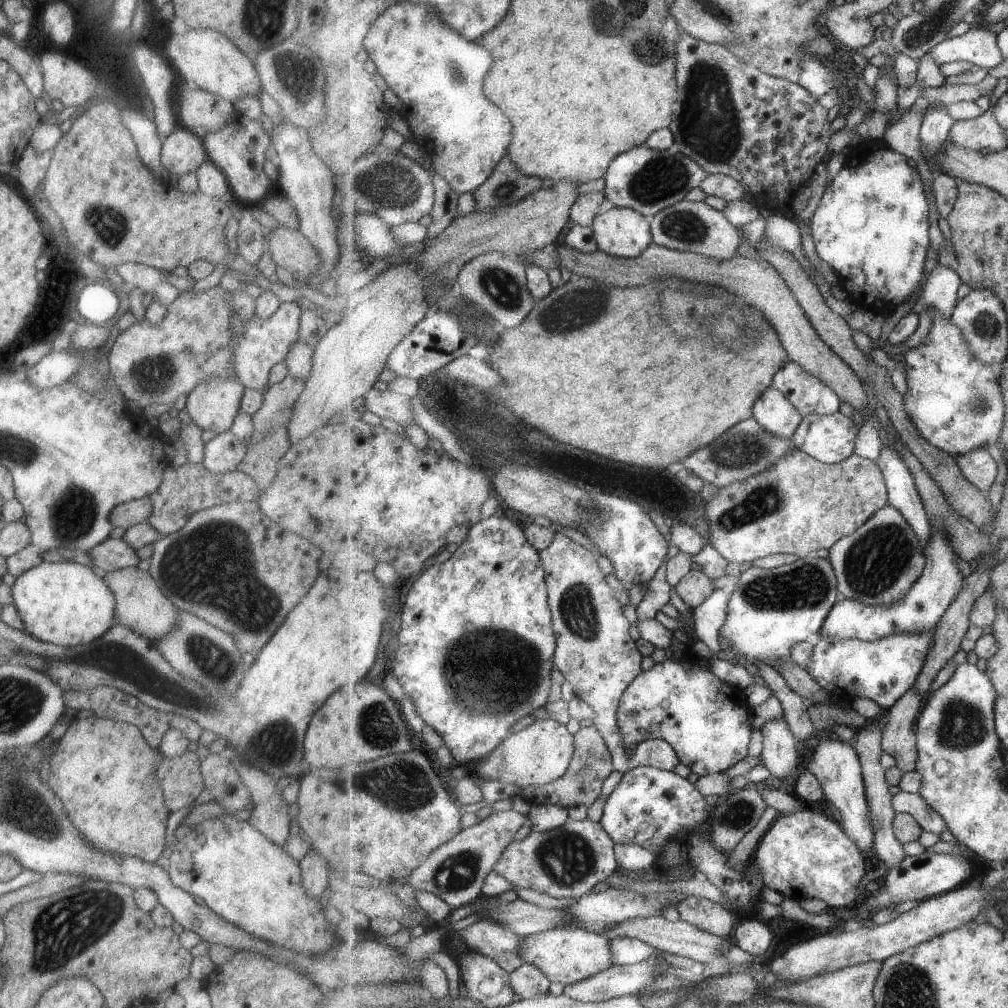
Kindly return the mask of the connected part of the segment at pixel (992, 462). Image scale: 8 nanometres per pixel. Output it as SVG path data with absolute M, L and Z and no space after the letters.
M987 448L977 449L973 452L957 457L963 474L982 491L987 492L995 478L997 478L997 460L989 454Z

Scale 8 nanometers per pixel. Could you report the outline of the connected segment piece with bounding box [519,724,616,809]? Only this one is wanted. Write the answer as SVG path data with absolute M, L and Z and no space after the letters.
M594 724L590 727L580 728L574 734L576 751L569 770L557 780L544 785L531 785L519 790L519 795L532 805L549 806L555 804L563 808L571 808L584 804L591 806L599 796L603 782L609 778L609 774L616 770L613 762L611 749L608 747L608 741L605 740L603 733Z

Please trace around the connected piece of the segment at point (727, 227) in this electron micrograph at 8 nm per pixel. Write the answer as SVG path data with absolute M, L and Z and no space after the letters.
M682 200L664 208L651 218L653 243L671 250L705 255L717 260L729 260L737 256L737 248L743 240L737 226L723 211L715 210L704 201Z

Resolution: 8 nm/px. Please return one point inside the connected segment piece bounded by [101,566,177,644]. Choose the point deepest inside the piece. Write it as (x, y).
(139, 605)

